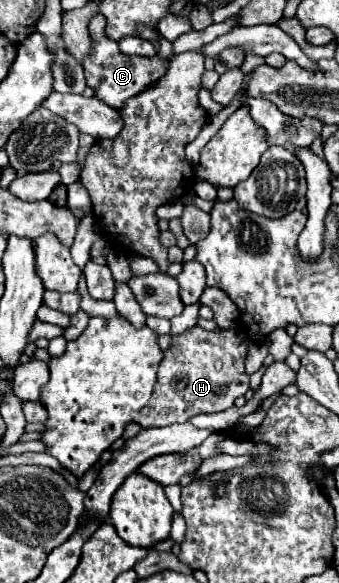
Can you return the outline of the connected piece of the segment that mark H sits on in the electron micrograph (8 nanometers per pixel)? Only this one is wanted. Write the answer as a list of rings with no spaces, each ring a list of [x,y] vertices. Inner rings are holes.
[[[201,326],[173,336],[173,346],[161,360],[151,400],[143,410],[133,414],[133,422],[141,428],[169,426],[175,422],[187,422],[201,412],[213,414],[231,408],[235,398],[249,390],[249,376],[245,374],[247,344],[245,336],[237,330],[207,332]]]

